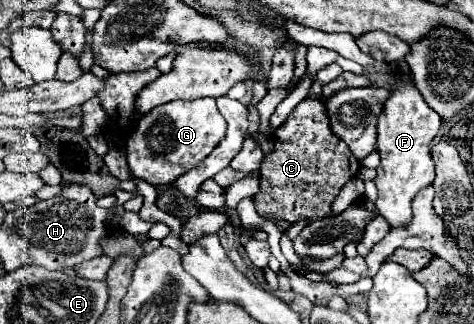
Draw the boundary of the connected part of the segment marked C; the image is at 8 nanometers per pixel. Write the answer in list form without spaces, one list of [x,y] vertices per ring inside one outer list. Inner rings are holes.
[[[320,99],[302,101],[288,119],[272,133],[274,151],[264,157],[260,167],[260,193],[254,197],[254,205],[260,215],[274,215],[278,219],[298,223],[302,219],[320,219],[330,215],[330,205],[340,189],[358,173],[358,159],[350,153],[348,145],[338,141],[334,133],[330,133],[330,125],[326,121],[326,109]]]

